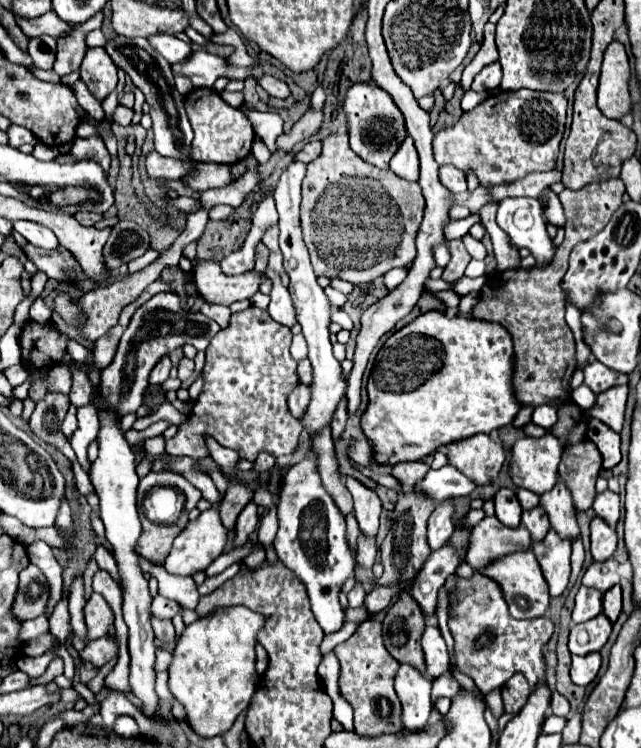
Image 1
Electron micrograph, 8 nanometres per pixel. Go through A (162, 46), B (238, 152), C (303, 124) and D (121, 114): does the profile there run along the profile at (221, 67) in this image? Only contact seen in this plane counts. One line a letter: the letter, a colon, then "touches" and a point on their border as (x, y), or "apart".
A: touches (185, 60)
B: touches (203, 87)
C: apart
D: apart

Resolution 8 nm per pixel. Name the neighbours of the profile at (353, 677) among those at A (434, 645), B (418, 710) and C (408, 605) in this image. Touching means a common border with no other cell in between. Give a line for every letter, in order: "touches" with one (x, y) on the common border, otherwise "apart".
A: apart
B: touches (398, 698)
C: touches (385, 646)

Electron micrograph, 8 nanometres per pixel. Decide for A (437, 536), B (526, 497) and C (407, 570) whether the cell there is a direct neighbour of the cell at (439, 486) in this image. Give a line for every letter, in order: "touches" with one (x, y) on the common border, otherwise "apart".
A: touches (444, 499)
B: apart
C: touches (424, 496)

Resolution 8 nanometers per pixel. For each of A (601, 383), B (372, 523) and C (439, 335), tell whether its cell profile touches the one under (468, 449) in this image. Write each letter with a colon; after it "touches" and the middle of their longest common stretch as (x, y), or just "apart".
A: apart
B: apart
C: touches (469, 436)

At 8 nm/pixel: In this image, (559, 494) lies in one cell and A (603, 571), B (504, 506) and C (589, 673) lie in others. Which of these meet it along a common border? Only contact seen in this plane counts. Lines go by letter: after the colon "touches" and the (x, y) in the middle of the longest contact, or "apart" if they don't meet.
A: apart
B: apart
C: apart

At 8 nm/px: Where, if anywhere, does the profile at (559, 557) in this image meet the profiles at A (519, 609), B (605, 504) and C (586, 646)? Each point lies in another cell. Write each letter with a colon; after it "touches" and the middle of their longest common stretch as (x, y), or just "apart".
A: touches (541, 572)
B: apart
C: apart

